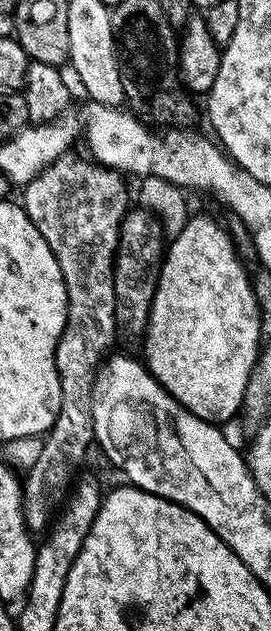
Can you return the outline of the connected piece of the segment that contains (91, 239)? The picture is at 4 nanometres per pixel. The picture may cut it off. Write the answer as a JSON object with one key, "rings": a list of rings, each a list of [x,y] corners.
{"rings":[[[71,153],[61,155],[60,158],[56,159],[51,166],[47,166],[32,179],[31,182],[24,184],[23,200],[21,205],[25,209],[25,212],[31,219],[31,223],[35,225],[39,233],[42,234],[43,239],[50,246],[51,251],[56,257],[56,261],[59,263],[60,272],[63,273],[64,287],[67,289],[68,299],[68,317],[65,322],[63,333],[60,335],[60,339],[56,345],[56,371],[59,373],[60,379],[60,411],[57,414],[56,421],[53,423],[53,427],[49,432],[46,432],[44,441],[40,444],[37,453],[37,459],[30,464],[28,468],[27,477],[23,479],[23,490],[24,490],[24,507],[23,514],[25,514],[25,523],[27,524],[30,532],[37,533],[37,531],[44,532],[50,523],[54,520],[57,508],[65,501],[73,483],[76,478],[77,472],[80,470],[79,466],[89,447],[92,448],[94,442],[94,401],[96,395],[94,393],[94,385],[97,383],[97,372],[104,362],[104,359],[110,354],[110,351],[115,337],[118,336],[117,322],[115,321],[115,291],[114,291],[114,261],[117,254],[117,246],[120,243],[121,223],[125,219],[129,211],[129,195],[127,193],[127,185],[125,182],[126,178],[122,172],[116,171],[113,168],[104,167],[101,164],[86,159],[87,161],[79,161],[75,159]]]}

